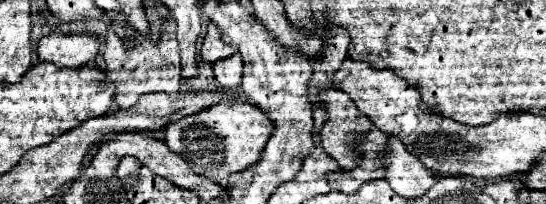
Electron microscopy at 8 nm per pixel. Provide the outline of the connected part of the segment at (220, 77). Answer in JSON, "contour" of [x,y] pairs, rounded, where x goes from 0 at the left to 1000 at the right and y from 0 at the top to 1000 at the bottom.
{"contour":[[[425,270],[392,309],[392,377],[399,397],[399,436],[425,436],[440,407],[443,368],[443,289],[440,270]]]}

